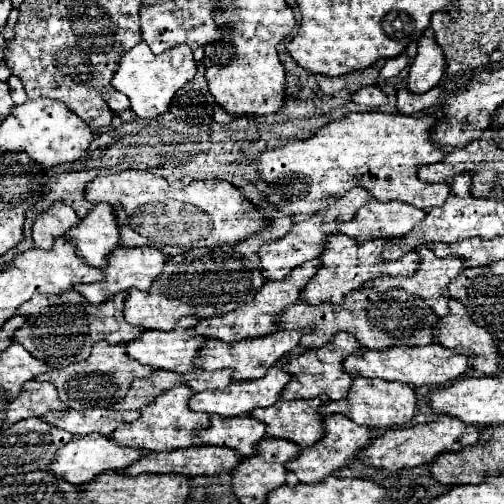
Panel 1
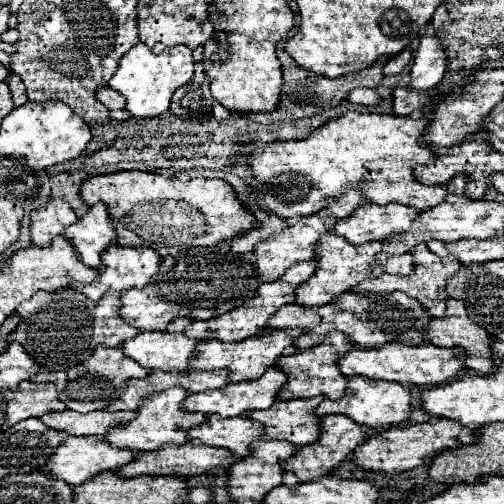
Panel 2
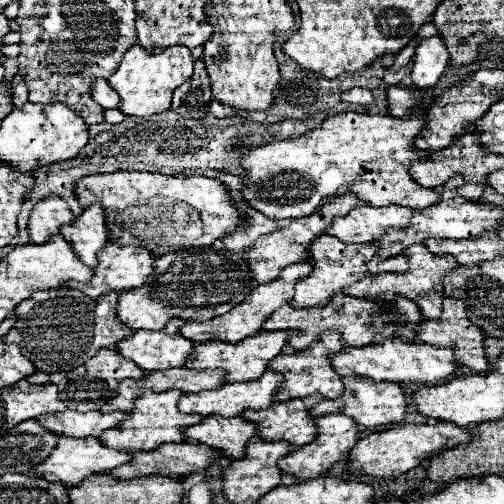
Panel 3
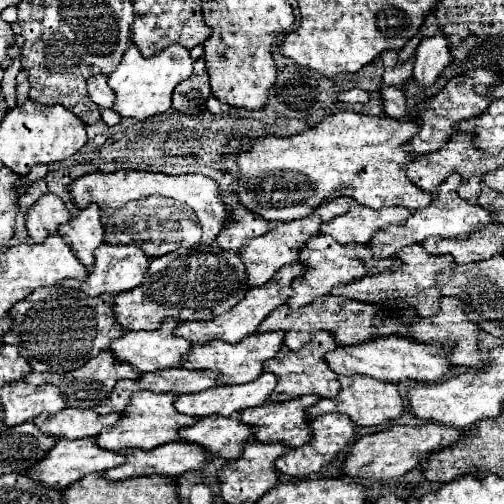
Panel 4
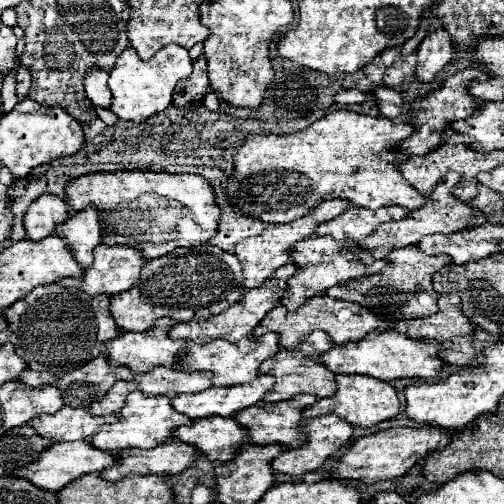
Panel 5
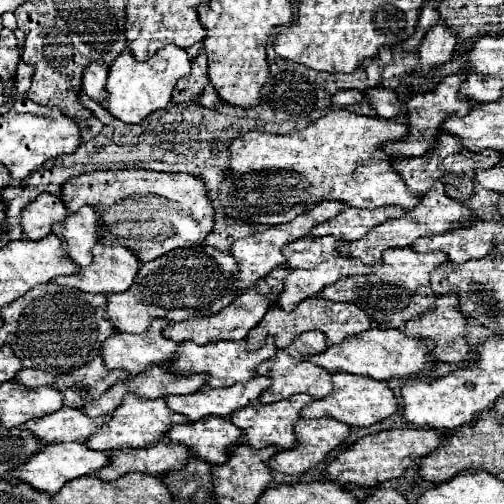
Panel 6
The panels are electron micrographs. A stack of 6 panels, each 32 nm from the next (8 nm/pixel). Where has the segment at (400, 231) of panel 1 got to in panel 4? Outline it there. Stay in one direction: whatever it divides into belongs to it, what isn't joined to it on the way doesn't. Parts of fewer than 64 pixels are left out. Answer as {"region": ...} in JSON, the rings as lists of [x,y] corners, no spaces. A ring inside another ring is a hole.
{"region":[[[358,204],[354,210],[346,212],[346,216],[336,216],[330,224],[324,224],[322,234],[330,234],[342,244],[366,244],[376,232],[384,230],[392,224],[404,224],[412,210],[390,206],[390,208],[366,208]]]}

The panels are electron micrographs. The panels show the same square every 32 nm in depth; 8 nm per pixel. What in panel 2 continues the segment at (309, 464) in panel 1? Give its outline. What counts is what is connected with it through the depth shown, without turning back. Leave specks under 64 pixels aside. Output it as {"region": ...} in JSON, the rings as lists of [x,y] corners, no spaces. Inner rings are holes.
{"region":[[[332,414],[332,416],[324,416],[322,418],[322,434],[320,438],[314,442],[314,444],[308,444],[308,446],[302,446],[298,448],[298,452],[290,458],[290,460],[284,460],[282,468],[286,472],[294,472],[296,478],[300,482],[310,482],[310,480],[316,480],[320,476],[326,476],[330,474],[332,470],[336,470],[346,458],[352,458],[354,450],[366,442],[366,428],[352,422],[348,416],[342,416],[342,414]]]}

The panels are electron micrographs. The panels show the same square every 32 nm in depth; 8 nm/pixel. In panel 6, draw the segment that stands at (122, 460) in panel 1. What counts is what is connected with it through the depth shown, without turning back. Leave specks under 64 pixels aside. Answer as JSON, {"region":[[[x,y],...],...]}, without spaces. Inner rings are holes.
{"region":[[[64,442],[64,444],[48,444],[46,448],[42,448],[42,452],[38,452],[36,456],[32,456],[24,466],[14,468],[12,472],[6,472],[2,478],[10,480],[12,484],[16,482],[26,482],[42,492],[48,494],[56,494],[66,482],[98,472],[100,468],[104,468],[106,464],[110,464],[110,456],[106,452],[100,450],[92,450],[86,446],[86,442]]]}

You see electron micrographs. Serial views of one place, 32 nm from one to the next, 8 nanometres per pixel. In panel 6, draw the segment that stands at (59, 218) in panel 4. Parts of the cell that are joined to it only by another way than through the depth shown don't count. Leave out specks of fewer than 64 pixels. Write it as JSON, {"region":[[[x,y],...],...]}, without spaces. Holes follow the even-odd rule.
{"region":[[[40,194],[22,212],[22,228],[26,240],[40,240],[52,232],[54,222],[62,222],[68,208],[54,194]]]}

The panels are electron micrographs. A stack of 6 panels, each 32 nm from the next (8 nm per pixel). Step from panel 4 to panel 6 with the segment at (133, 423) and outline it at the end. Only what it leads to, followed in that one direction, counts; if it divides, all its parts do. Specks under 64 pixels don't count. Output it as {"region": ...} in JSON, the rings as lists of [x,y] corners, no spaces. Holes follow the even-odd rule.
{"region":[[[126,394],[122,400],[122,406],[116,412],[112,412],[112,420],[108,424],[96,428],[96,432],[86,440],[86,444],[96,450],[116,450],[116,448],[124,448],[124,446],[146,448],[146,446],[152,446],[152,444],[164,440],[174,424],[188,424],[188,422],[190,420],[186,416],[170,410],[166,398],[144,400],[136,394],[134,396]]]}

